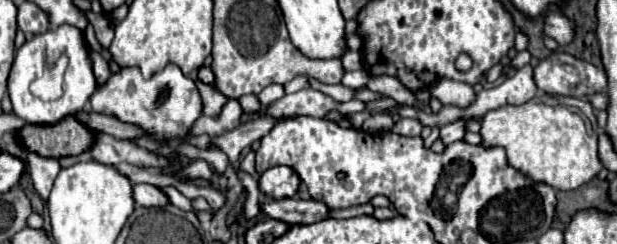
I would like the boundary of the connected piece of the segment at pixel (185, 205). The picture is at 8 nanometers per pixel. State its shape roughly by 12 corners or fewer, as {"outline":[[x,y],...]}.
{"outline":[[162,186],[174,206],[192,210],[190,200],[180,194],[174,186]]}

